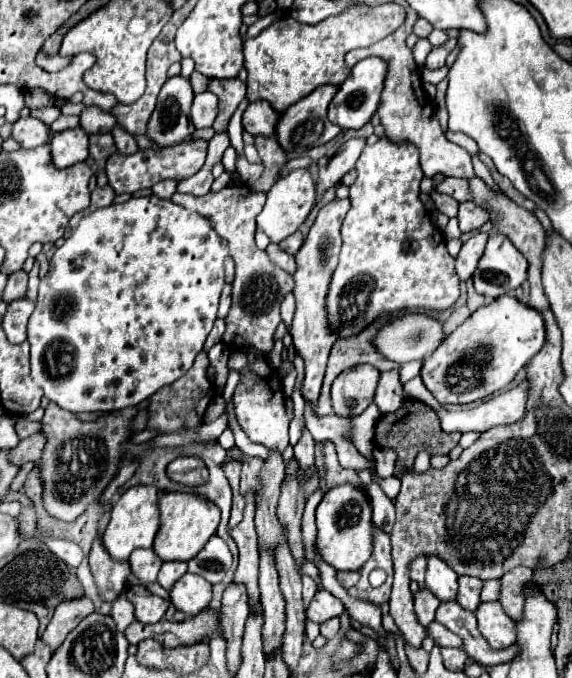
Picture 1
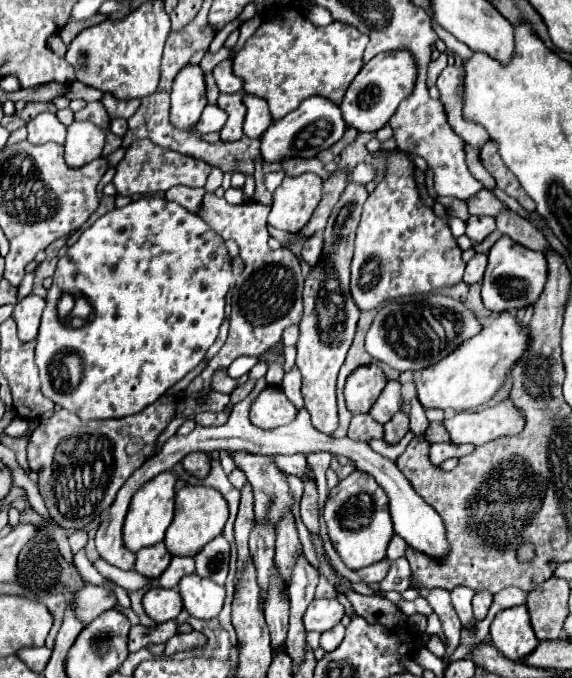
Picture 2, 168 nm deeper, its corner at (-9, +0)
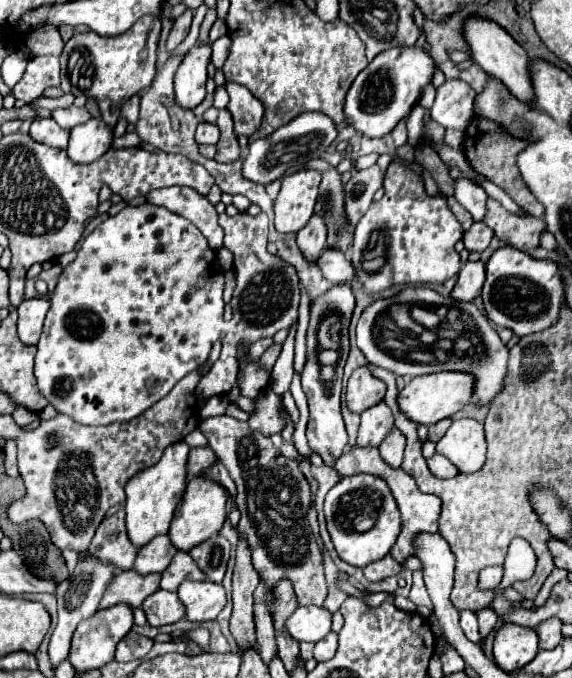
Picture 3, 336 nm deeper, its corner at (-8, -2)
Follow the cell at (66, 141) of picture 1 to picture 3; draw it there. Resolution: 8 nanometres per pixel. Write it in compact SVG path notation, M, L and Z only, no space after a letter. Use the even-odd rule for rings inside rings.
M101 118L71 128L67 154L75 164L91 164L111 148L113 132Z

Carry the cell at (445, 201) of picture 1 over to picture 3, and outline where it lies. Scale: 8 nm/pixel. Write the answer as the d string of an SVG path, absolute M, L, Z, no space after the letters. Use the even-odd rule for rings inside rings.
M449 196L449 198L447 198L447 206L449 206L449 210L455 214L455 218L461 222L461 226L463 226L465 230L469 230L469 226L473 224L471 214L469 214L463 206L459 206L459 204L457 204L457 200L455 200L453 196Z

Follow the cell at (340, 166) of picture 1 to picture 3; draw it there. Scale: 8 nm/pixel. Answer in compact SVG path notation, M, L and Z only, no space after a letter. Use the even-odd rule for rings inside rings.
M319 214L311 216L307 226L297 232L297 244L307 260L315 260L315 256L319 256L319 252L323 252L323 248L327 246L325 218Z

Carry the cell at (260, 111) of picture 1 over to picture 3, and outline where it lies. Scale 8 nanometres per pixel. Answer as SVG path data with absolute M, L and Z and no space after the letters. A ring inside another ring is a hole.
M227 82L225 88L231 98L227 104L227 110L231 112L231 116L235 120L235 134L249 138L261 126L263 112L265 112L263 104L247 88L243 88L235 82Z

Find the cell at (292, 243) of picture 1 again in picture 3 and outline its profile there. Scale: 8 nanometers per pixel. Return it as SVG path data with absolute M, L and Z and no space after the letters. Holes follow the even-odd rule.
M325 248L321 256L317 258L317 266L323 272L323 276L333 282L333 284L343 284L343 282L353 282L355 280L355 270L343 252L337 248Z

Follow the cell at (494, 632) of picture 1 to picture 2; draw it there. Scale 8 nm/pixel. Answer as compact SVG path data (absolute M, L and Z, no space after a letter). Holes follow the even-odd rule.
M524 604L498 612L490 624L490 636L496 650L510 660L522 660L538 646L538 638L530 626L528 606Z

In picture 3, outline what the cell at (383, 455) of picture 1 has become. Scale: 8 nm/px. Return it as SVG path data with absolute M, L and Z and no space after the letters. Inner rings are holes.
M385 402L375 404L373 408L361 414L357 446L379 446L391 426L393 426L393 414L387 408L387 404Z

